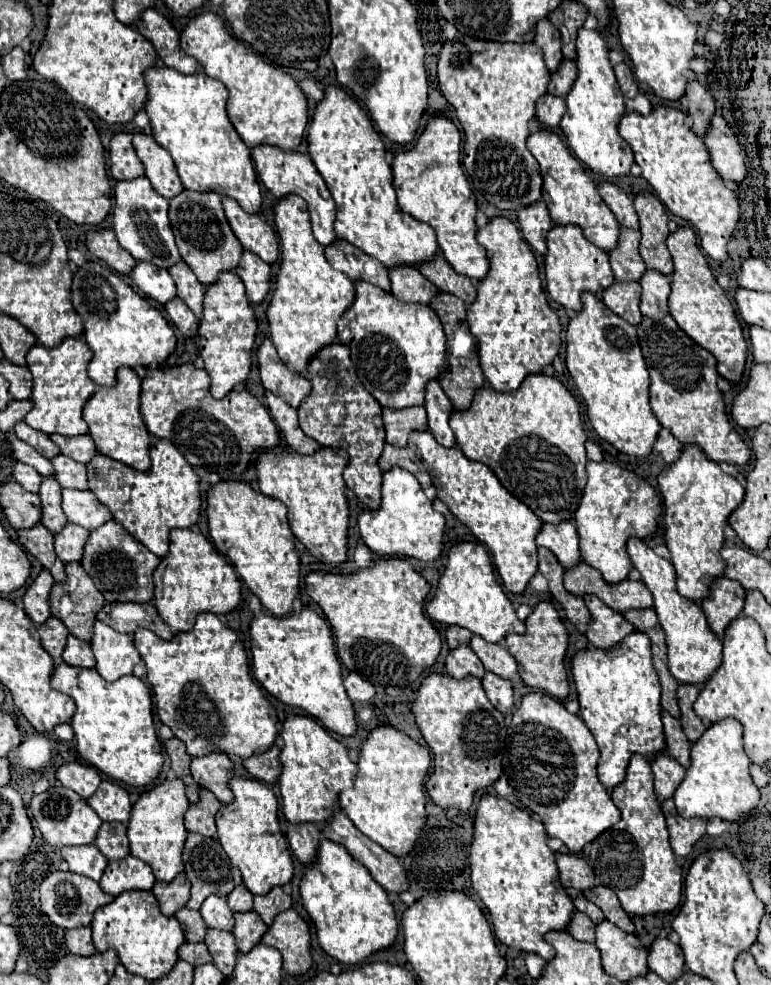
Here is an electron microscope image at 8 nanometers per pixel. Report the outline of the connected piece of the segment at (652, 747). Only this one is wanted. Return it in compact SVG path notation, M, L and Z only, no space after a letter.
M636 631L610 651L578 651L572 659L572 677L578 689L580 717L600 747L598 779L608 791L612 791L624 783L626 767L634 753L652 759L666 751L666 735L660 719L660 681L652 665L650 639Z

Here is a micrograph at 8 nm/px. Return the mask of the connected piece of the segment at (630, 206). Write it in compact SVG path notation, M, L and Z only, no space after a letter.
M602 183L598 187L598 191L600 191L600 197L610 207L610 211L616 215L616 219L622 227L628 227L628 229L634 229L634 231L640 229L638 215L634 211L634 203L620 187L616 187L612 183Z

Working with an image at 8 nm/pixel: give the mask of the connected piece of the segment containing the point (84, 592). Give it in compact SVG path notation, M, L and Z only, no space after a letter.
M68 563L66 573L68 573L66 583L56 583L52 589L52 595L50 595L52 615L60 617L60 613L58 613L60 599L62 599L62 595L68 595L76 607L74 607L74 613L70 613L68 617L62 619L62 623L68 627L68 631L74 637L78 637L82 641L90 641L96 613L104 607L104 597L78 563Z

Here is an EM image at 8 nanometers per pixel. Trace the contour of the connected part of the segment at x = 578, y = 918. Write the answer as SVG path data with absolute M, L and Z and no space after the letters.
M580 911L574 913L574 919L568 927L568 933L576 939L576 941L586 941L586 943L594 943L594 923L590 923L590 919L586 919L586 915L582 915Z

